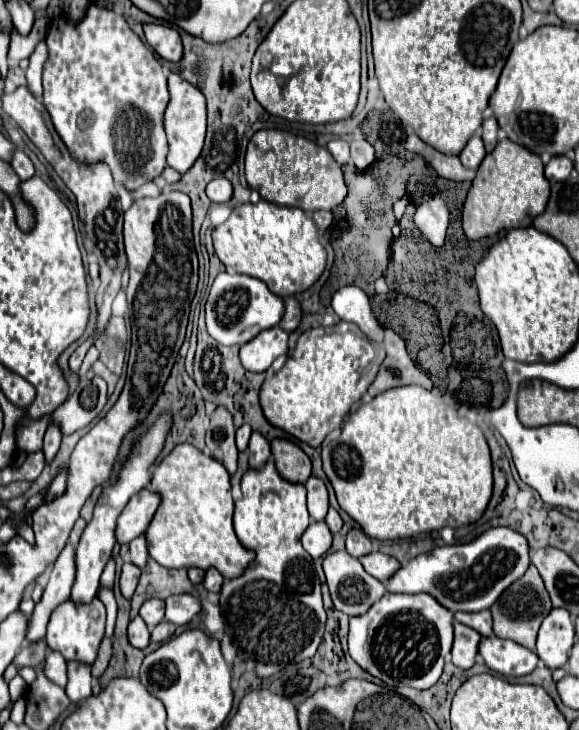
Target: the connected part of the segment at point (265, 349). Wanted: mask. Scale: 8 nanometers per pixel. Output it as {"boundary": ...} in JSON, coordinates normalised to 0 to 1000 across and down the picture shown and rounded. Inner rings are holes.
{"boundary":[[[484,447],[453,452],[415,477],[418,501],[432,510],[459,510],[480,488],[497,485],[497,455]]]}

